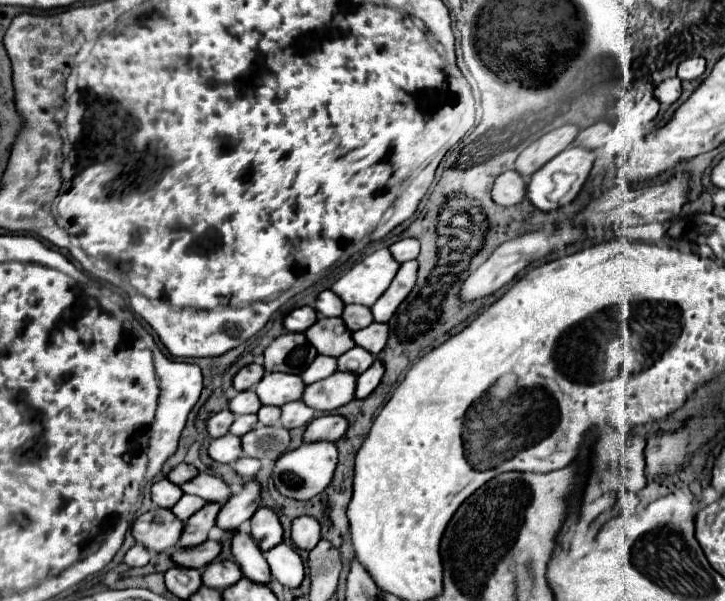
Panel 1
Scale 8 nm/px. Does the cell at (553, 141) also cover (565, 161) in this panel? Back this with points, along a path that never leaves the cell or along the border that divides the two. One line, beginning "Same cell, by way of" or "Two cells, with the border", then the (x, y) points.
Two cells, with the border (528, 181), (543, 165), (547, 164), (547, 161), (552, 160), (560, 152), (571, 146)

